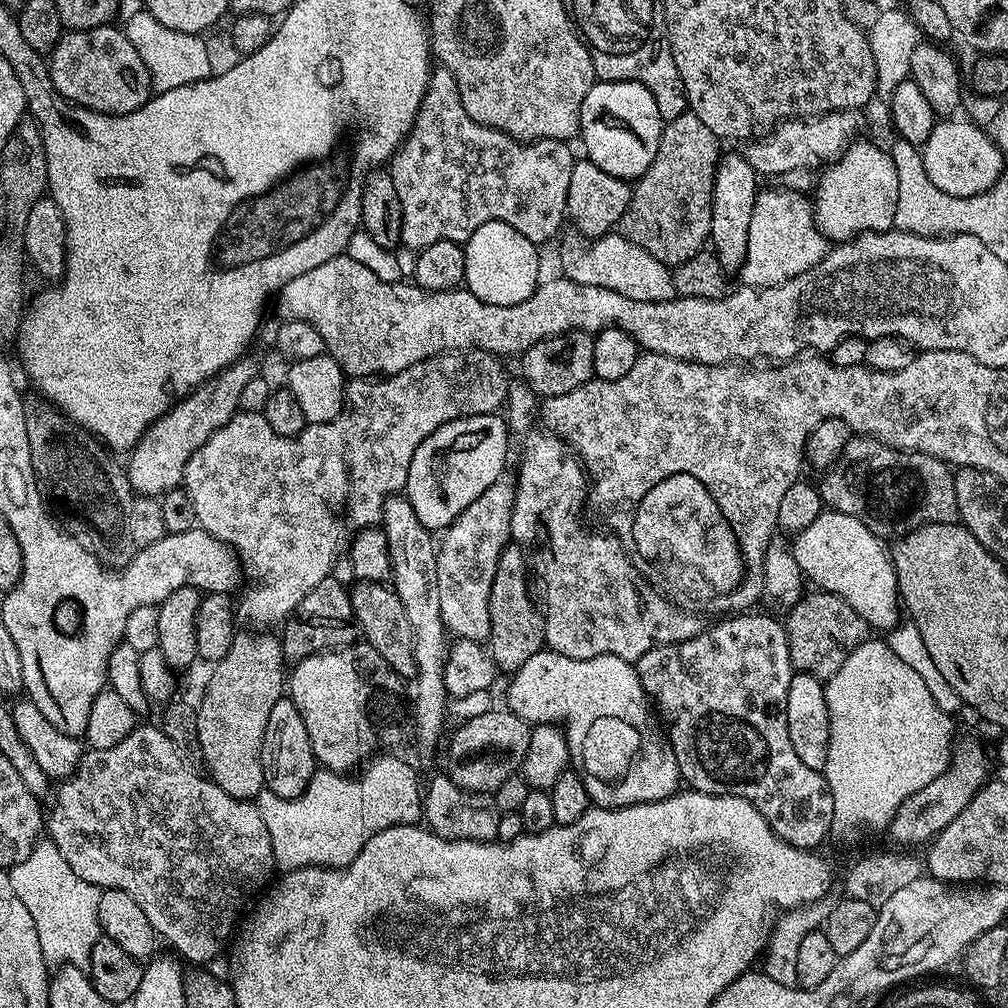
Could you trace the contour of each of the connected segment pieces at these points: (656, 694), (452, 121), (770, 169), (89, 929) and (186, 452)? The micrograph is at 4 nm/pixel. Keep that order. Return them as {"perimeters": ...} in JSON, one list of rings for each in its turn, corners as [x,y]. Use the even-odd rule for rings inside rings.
{"perimeters":[[[[732,614],[721,624],[705,627],[703,632],[694,638],[677,644],[663,644],[657,648],[651,648],[646,654],[642,654],[640,660],[635,661],[636,673],[644,687],[644,693],[654,701],[655,707],[660,707],[659,715],[664,715],[663,723],[666,725],[666,739],[672,745],[681,781],[693,792],[705,792],[715,796],[745,796],[749,802],[758,809],[762,818],[790,846],[795,848],[807,848],[809,850],[819,849],[824,839],[829,839],[832,830],[832,795],[828,784],[824,780],[823,772],[810,770],[810,766],[802,763],[802,758],[794,754],[794,746],[790,743],[790,730],[786,730],[786,694],[790,690],[790,682],[794,675],[794,669],[790,662],[790,646],[786,638],[786,630],[783,623],[772,616],[748,616],[752,614]]],[[[442,66],[437,67],[437,72],[435,69],[431,73],[412,129],[390,161],[394,190],[398,190],[398,202],[402,202],[400,244],[411,250],[425,248],[439,240],[462,246],[478,226],[491,220],[514,226],[518,234],[526,234],[526,238],[537,246],[543,246],[547,240],[555,241],[561,235],[560,227],[566,224],[568,210],[570,174],[574,163],[574,155],[568,147],[563,140],[521,142],[505,132],[474,122],[462,106],[452,75]]],[[[853,110],[851,112],[827,112],[825,116],[815,118],[786,120],[767,138],[756,138],[745,143],[742,155],[761,177],[784,176],[787,172],[808,168],[811,164],[820,164],[819,166],[835,164],[859,137],[856,135],[859,134],[860,127],[864,124],[860,116],[863,115]],[[768,138],[769,140],[764,140]]],[[[47,838],[37,840],[31,854],[22,862],[12,865],[7,873],[10,886],[14,886],[14,894],[18,894],[26,910],[30,910],[30,918],[34,918],[38,942],[49,965],[87,965],[90,950],[94,950],[94,942],[102,935],[98,922],[101,889],[80,878],[54,841]]],[[[238,359],[230,366],[223,368],[218,375],[209,376],[205,384],[199,384],[190,395],[182,397],[165,416],[158,418],[145,430],[140,441],[130,450],[129,456],[132,457],[129,458],[128,464],[126,460],[128,481],[133,493],[160,498],[173,488],[183,485],[186,462],[190,462],[192,455],[206,446],[210,434],[222,430],[222,426],[226,426],[230,418],[236,415],[242,398],[242,389],[250,383],[250,378],[257,376],[258,368],[255,362],[248,359]]]]}

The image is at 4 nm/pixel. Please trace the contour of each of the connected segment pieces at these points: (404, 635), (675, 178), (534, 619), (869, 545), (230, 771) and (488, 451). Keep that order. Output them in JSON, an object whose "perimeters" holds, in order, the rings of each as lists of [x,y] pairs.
{"perimeters":[[[[362,582],[350,588],[352,605],[356,621],[366,643],[388,663],[389,668],[401,678],[412,678],[416,675],[414,662],[414,638],[410,630],[410,621],[406,618],[406,609],[402,606],[402,598],[398,598],[396,589],[387,583]]],[[[691,110],[678,114],[678,118],[667,121],[661,127],[658,154],[654,154],[654,162],[640,179],[635,181],[630,206],[622,214],[618,225],[619,235],[625,236],[634,246],[642,246],[646,254],[654,254],[658,262],[675,266],[694,258],[709,243],[710,218],[712,217],[712,187],[716,177],[716,165],[722,155],[721,141],[717,140],[714,130],[710,130]]],[[[509,546],[498,558],[498,570],[494,574],[494,586],[490,586],[490,634],[486,641],[486,647],[492,661],[496,663],[501,673],[511,674],[517,672],[534,654],[545,651],[544,642],[544,613],[532,601],[532,592],[528,589],[528,560],[524,557],[525,549],[520,546]]],[[[824,510],[818,518],[814,518],[814,522],[810,522],[810,526],[806,526],[806,530],[795,533],[793,540],[796,541],[790,544],[792,554],[803,575],[809,581],[812,579],[817,589],[838,594],[838,598],[850,602],[850,606],[854,606],[854,610],[858,610],[860,617],[868,623],[869,629],[891,630],[896,627],[902,616],[902,601],[899,592],[896,591],[896,571],[892,565],[892,558],[881,537],[862,526],[858,518],[850,518],[850,514]]],[[[237,631],[226,658],[211,665],[204,697],[196,708],[198,738],[196,748],[204,759],[207,775],[222,786],[233,800],[255,801],[265,791],[262,770],[262,742],[266,738],[266,722],[274,702],[286,692],[284,645],[272,634]]],[[[482,414],[446,422],[420,443],[414,458],[410,458],[406,499],[414,506],[414,514],[418,514],[418,522],[424,528],[448,528],[474,498],[505,475],[508,436],[510,429],[503,415]]]]}

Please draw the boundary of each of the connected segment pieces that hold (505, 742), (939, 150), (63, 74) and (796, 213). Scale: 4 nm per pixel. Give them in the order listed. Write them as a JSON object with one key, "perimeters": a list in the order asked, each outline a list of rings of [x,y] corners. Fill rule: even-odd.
{"perimeters":[[[[480,712],[456,728],[448,744],[448,764],[452,781],[467,792],[495,793],[506,778],[517,775],[526,758],[526,746],[530,746],[532,728],[514,713]]],[[[944,118],[930,130],[930,138],[922,145],[925,170],[930,181],[946,194],[970,198],[990,190],[1006,171],[1003,154],[984,128],[968,120]]],[[[105,26],[90,30],[68,30],[61,35],[56,49],[50,54],[48,74],[51,76],[58,94],[80,108],[89,108],[95,112],[105,112],[107,116],[121,116],[138,110],[153,95],[152,79],[138,58],[138,50],[130,46],[130,38],[119,27]]],[[[768,188],[759,193],[754,202],[754,218],[750,218],[750,242],[746,246],[744,265],[738,273],[739,279],[750,288],[778,286],[798,274],[806,274],[822,258],[826,258],[830,247],[827,236],[820,233],[816,225],[816,213],[811,199],[788,188]]]]}

